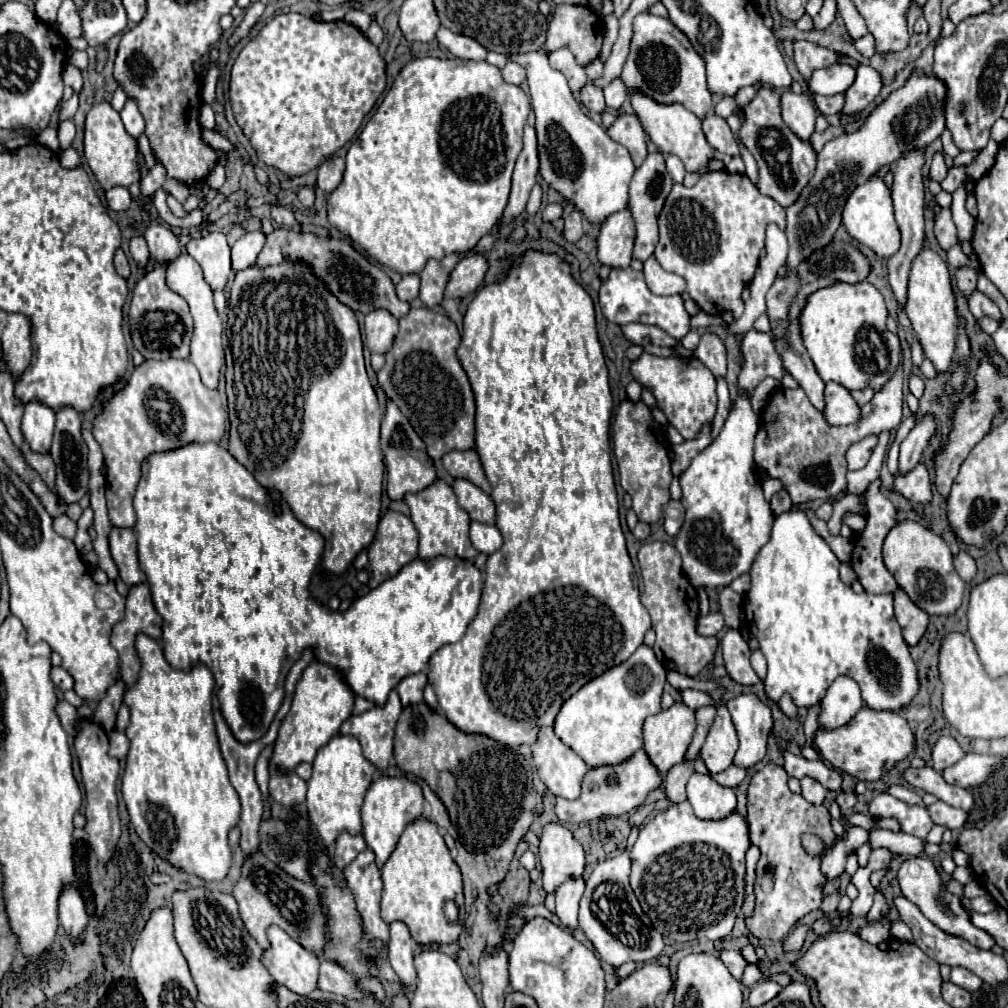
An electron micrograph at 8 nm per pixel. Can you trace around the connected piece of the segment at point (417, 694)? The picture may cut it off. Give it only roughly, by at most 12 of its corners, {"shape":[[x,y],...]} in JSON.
{"shape":[[410,674],[396,686],[402,704],[422,700],[426,674]]}

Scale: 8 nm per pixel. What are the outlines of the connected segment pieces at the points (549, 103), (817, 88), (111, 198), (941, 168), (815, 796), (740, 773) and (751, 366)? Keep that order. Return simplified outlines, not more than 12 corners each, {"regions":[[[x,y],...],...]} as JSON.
{"regions":[[[542,50],[528,72],[542,178],[590,222],[628,204],[628,150]],[[848,64],[814,70],[808,90],[840,94],[852,86],[856,70]],[[114,186],[106,192],[112,210],[122,212],[132,204],[128,188]],[[934,152],[930,178],[942,182],[946,160],[942,152]],[[800,778],[802,796],[812,804],[822,804],[826,790],[814,778]],[[732,764],[716,774],[722,786],[738,786],[746,778],[742,766]],[[748,330],[738,390],[788,374],[770,334]]]}

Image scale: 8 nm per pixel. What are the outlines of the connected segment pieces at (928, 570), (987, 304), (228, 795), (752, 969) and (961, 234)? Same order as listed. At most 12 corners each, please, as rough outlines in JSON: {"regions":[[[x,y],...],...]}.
{"regions":[[[916,520],[884,540],[884,564],[928,614],[956,612],[964,580],[942,536]],[[980,290],[968,298],[976,318],[1000,318],[998,304]],[[136,636],[122,794],[138,836],[202,880],[240,800],[202,662]],[[748,964],[742,974],[742,984],[752,986],[760,980],[756,964]],[[964,186],[952,196],[952,218],[958,238],[972,240],[974,218],[964,208]]]}

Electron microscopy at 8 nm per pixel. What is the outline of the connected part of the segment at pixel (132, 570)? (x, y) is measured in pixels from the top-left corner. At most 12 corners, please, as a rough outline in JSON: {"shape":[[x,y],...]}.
{"shape":[[114,526],[112,558],[126,586],[146,582],[138,566],[136,534]]}

